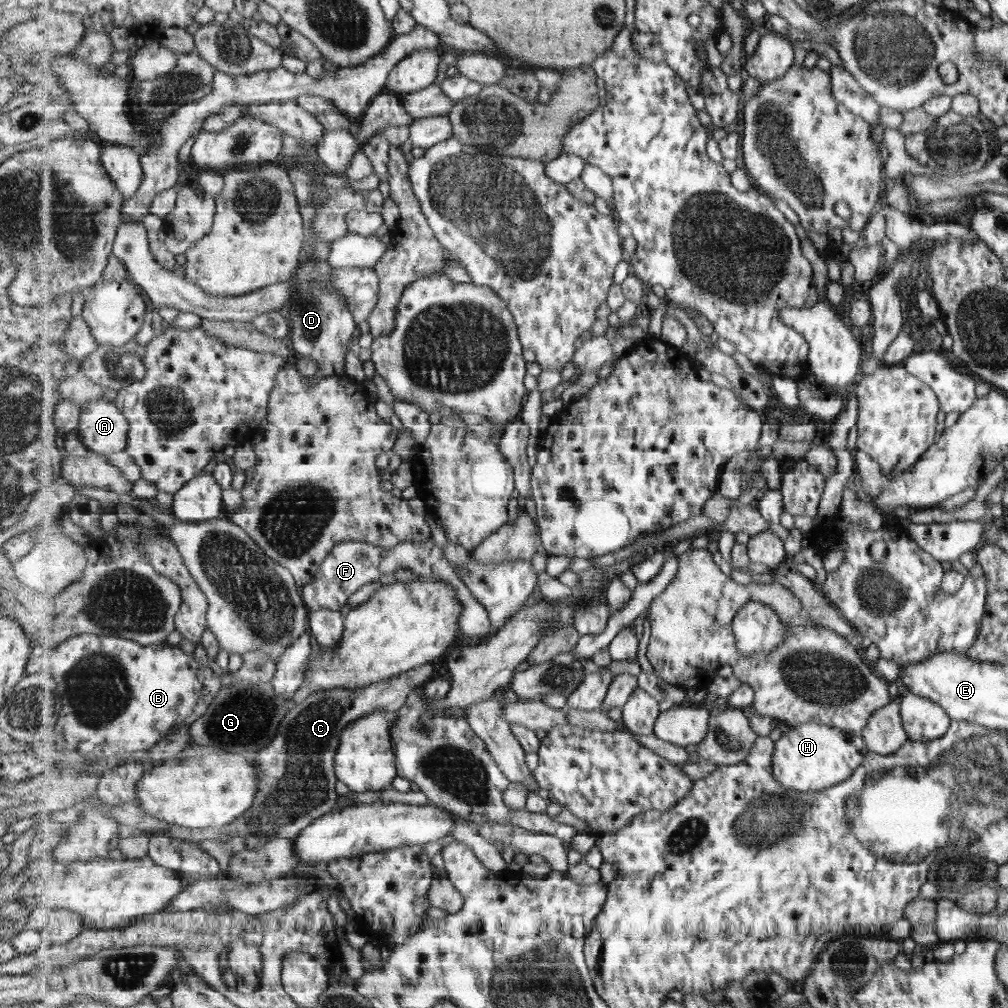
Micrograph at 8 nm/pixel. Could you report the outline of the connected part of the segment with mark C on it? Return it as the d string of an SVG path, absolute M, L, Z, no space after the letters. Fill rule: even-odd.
M423 664L413 671L381 680L365 688L317 691L309 695L301 704L293 706L289 715L279 727L279 733L274 737L272 744L268 748L259 750L259 752L250 753L250 755L255 756L253 760L257 760L259 769L261 769L261 778L259 778L259 786L257 786L259 792L257 792L253 807L241 819L227 826L227 838L230 840L234 836L241 837L246 842L241 850L259 847L259 844L267 843L271 839L279 837L296 838L305 828L331 813L340 797L335 792L335 782L338 780L335 760L336 753L340 748L341 734L345 727L351 725L355 720L359 720L366 715L370 716L375 712L401 711L409 701L412 692L422 688L425 683L436 677L436 674L437 664Z

